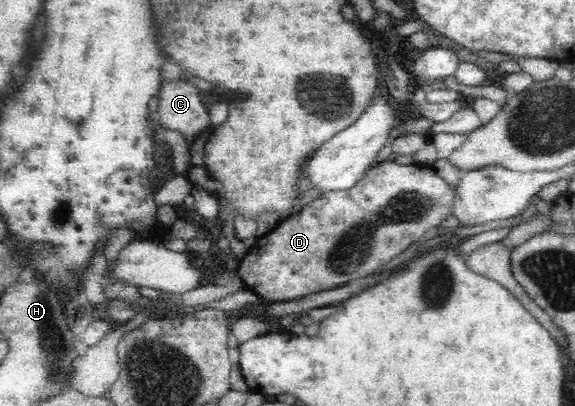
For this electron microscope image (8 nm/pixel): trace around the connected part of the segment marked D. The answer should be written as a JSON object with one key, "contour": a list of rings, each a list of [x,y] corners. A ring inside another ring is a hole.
{"contour":[[[391,158],[383,160],[371,169],[368,169],[365,175],[349,189],[336,190],[331,193],[323,194],[321,198],[315,199],[305,205],[305,209],[302,209],[297,217],[293,217],[293,219],[281,223],[273,233],[261,237],[261,239],[255,243],[255,247],[253,247],[251,251],[248,251],[241,260],[241,264],[238,265],[236,269],[237,276],[245,288],[249,289],[263,301],[269,303],[292,302],[307,295],[313,295],[313,293],[321,293],[323,291],[343,287],[347,285],[347,283],[351,283],[351,281],[363,279],[376,274],[378,269],[383,268],[386,264],[392,261],[392,259],[411,248],[415,242],[423,239],[423,235],[425,235],[427,231],[431,228],[438,227],[442,221],[445,221],[451,215],[455,198],[456,187],[447,184],[445,180],[439,176],[435,167],[418,165],[417,163],[403,166],[393,162]]]}

